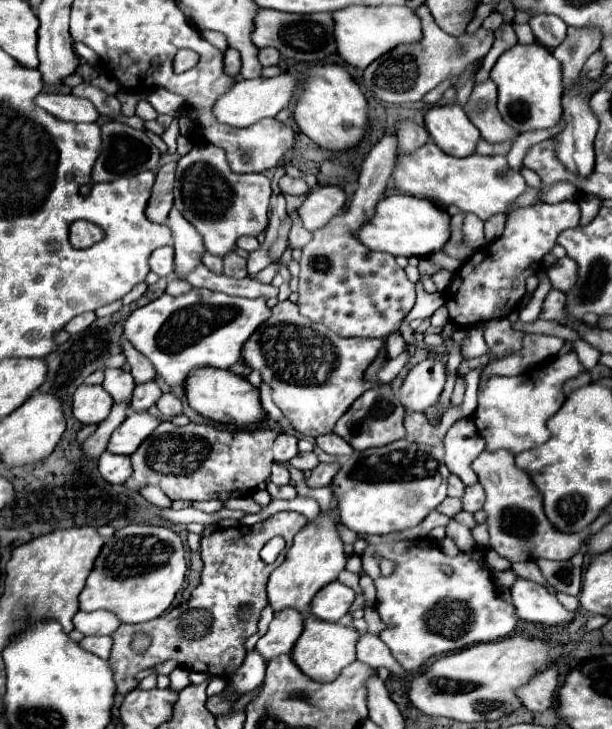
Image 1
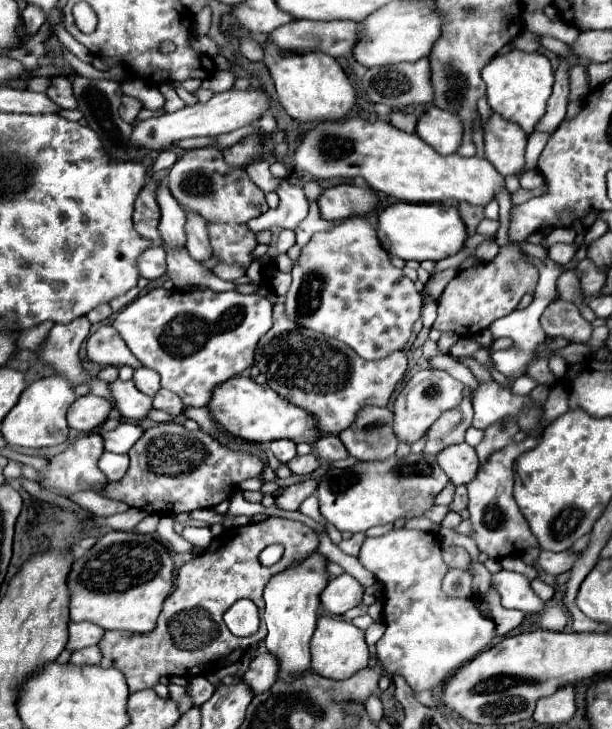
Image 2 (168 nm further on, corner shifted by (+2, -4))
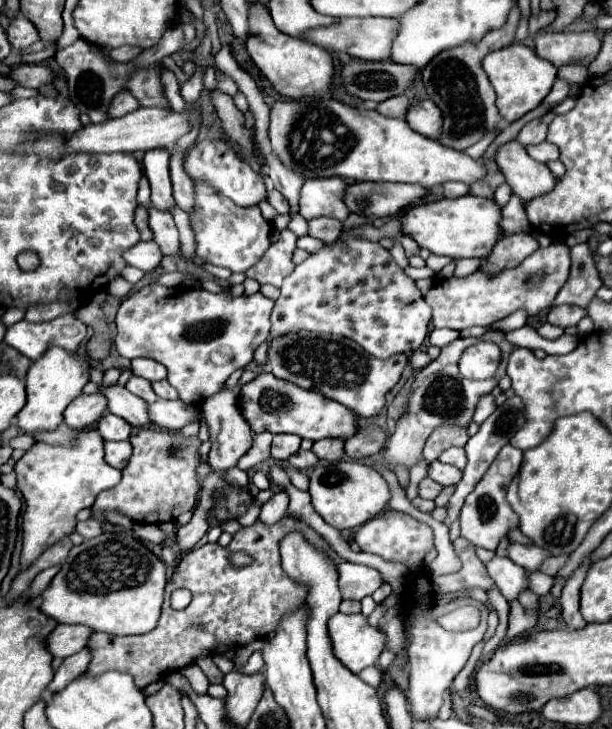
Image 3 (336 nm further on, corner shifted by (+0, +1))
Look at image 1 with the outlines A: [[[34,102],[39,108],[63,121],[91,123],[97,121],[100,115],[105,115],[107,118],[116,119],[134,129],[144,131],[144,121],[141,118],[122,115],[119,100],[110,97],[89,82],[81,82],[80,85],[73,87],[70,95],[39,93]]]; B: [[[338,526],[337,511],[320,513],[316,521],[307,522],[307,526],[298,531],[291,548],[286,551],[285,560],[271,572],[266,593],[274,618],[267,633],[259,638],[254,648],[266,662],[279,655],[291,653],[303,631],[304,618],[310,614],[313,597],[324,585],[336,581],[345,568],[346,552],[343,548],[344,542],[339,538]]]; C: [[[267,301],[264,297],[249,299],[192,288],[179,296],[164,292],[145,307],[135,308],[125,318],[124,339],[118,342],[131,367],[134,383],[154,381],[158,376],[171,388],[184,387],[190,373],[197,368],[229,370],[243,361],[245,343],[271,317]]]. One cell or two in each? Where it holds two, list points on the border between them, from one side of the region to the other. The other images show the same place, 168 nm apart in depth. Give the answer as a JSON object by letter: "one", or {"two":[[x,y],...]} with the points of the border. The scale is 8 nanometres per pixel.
{"A":{"two":[[70,95],[85,98],[100,114]]},"B":{"two":[[274,615],[282,609],[293,608],[304,617]]},"C":{"two":[[124,338],[150,362],[154,367],[156,375]]}}

